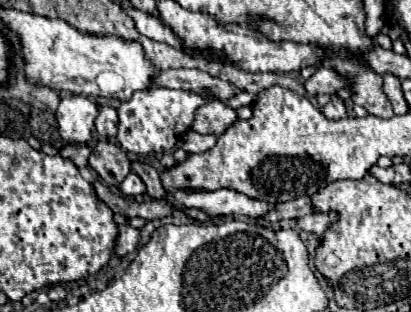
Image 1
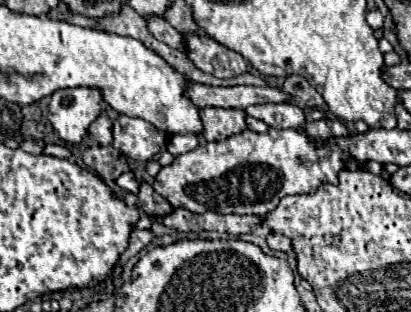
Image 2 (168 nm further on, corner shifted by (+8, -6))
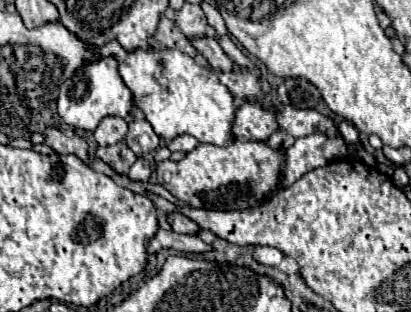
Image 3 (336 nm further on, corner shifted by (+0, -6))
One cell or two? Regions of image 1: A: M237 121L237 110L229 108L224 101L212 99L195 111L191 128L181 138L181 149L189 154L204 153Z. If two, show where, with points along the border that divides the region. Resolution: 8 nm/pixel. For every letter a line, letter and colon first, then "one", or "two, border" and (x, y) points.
A: two, border (190, 128), (194, 131), (211, 133), (217, 136)

